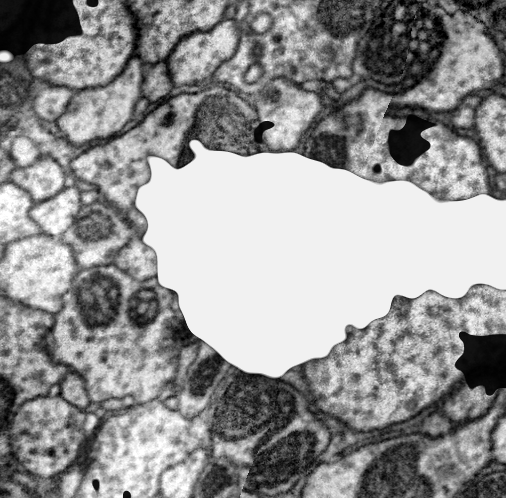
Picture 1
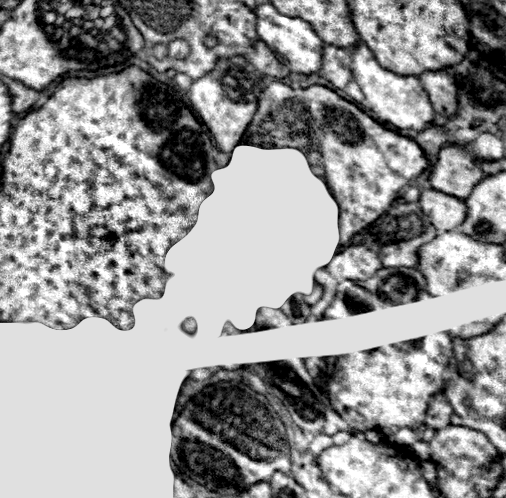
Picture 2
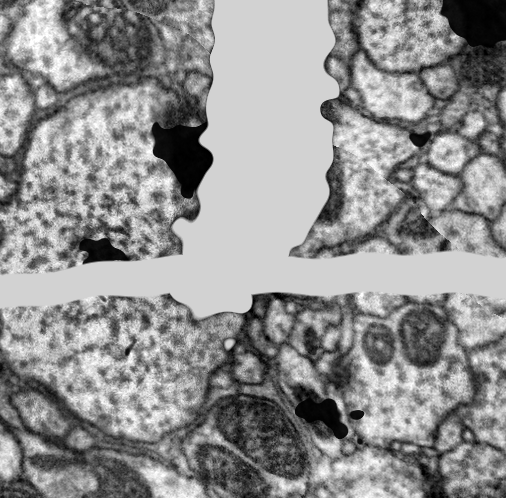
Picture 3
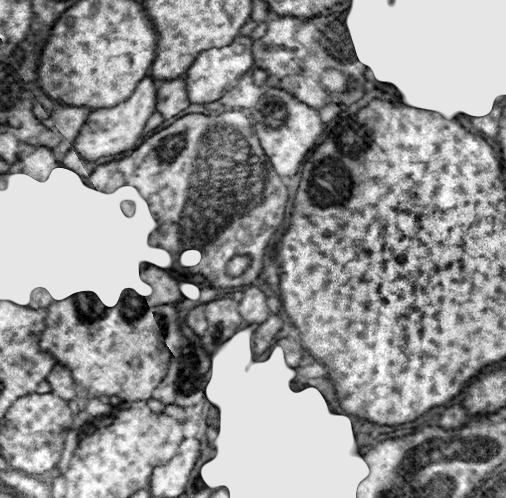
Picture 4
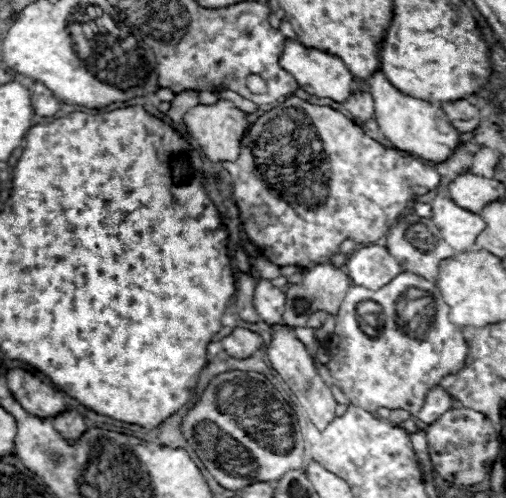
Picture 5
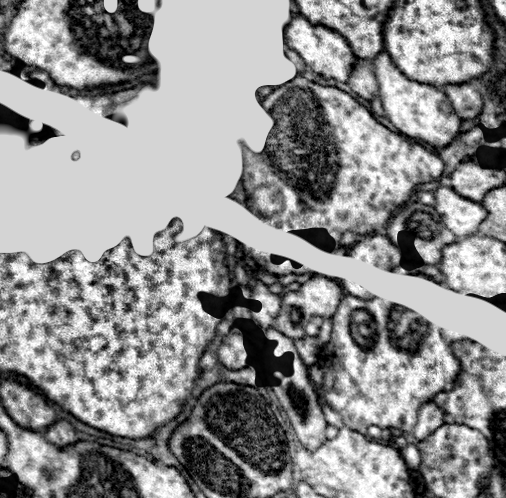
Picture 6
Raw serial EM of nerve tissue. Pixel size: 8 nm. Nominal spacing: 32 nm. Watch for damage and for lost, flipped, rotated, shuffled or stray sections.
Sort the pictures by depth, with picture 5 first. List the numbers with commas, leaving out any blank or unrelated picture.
5, 6, 1, 3, 4, 2

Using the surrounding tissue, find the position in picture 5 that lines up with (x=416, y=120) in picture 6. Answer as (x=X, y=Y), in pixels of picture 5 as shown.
(x=410, y=134)

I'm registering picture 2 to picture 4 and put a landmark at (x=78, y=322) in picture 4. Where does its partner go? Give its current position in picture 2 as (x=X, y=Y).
(x=421, y=352)

